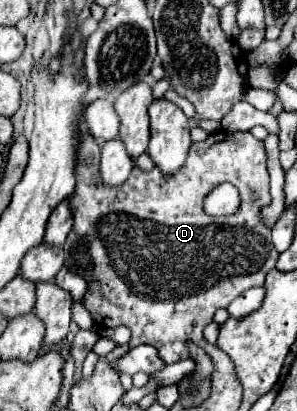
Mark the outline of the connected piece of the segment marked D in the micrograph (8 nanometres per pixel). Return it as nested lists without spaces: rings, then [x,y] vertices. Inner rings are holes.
[[[82,129],[80,165],[76,169],[76,191],[72,193],[74,227],[64,243],[66,267],[86,279],[90,291],[84,305],[98,327],[124,325],[132,331],[130,347],[142,343],[154,345],[160,359],[170,365],[188,359],[186,341],[192,339],[202,349],[208,347],[202,331],[212,323],[214,311],[228,307],[240,293],[264,285],[264,277],[274,269],[278,251],[272,245],[270,229],[262,221],[260,207],[270,205],[269,174],[266,169],[264,143],[250,131],[216,131],[202,143],[192,143],[188,161],[176,177],[164,179],[158,169],[142,173],[138,167],[118,185],[106,185],[100,175],[100,147]],[[220,183],[232,183],[240,191],[240,207],[232,215],[212,217],[204,213],[206,195]]]

